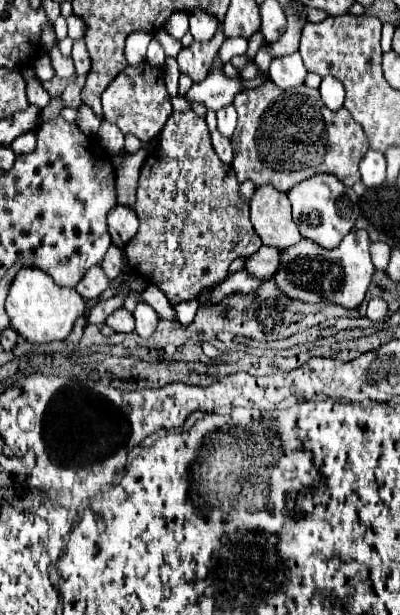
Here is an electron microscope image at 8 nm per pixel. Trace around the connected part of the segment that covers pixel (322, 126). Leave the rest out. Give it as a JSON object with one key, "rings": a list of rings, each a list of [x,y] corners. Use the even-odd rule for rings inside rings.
{"rings":[[[269,80],[257,88],[241,90],[235,96],[233,106],[239,114],[239,124],[237,124],[237,130],[231,138],[231,144],[235,150],[233,170],[235,170],[239,182],[251,180],[255,186],[271,184],[273,188],[277,188],[281,192],[289,192],[289,188],[293,184],[297,184],[313,174],[319,174],[319,172],[333,174],[347,186],[355,186],[357,182],[361,182],[359,162],[369,150],[369,140],[363,134],[363,128],[351,118],[351,114],[345,108],[331,112],[321,102],[319,90],[311,90],[307,86],[281,90],[279,86],[275,86]]]}

